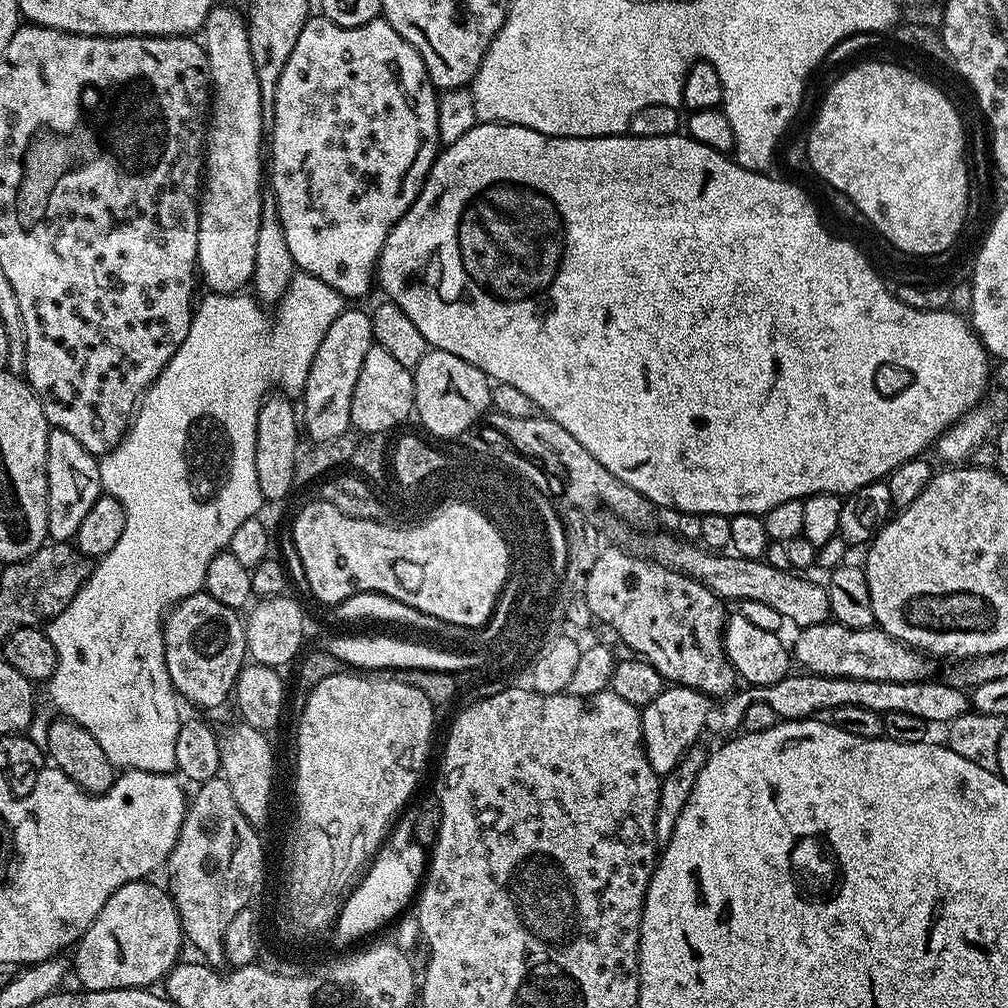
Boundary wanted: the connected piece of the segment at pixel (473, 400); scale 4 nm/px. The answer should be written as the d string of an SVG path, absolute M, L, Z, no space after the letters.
M429 350L414 369L412 381L416 395L415 415L420 415L425 430L432 436L445 438L449 433L471 429L485 419L492 407L492 384L487 374L449 352Z

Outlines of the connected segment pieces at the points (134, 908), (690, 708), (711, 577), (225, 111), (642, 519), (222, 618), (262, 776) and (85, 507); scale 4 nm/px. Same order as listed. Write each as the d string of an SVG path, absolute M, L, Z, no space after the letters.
M147 879L135 880L129 884L123 884L118 890L114 890L114 894L110 894L110 898L106 898L106 906L102 906L102 910L98 910L98 918L94 918L94 922L84 931L84 935L80 937L75 945L74 953L76 952L76 968L74 964L74 976L80 979L79 987L89 992L101 992L102 990L114 990L115 988L148 988L156 986L163 981L168 975L168 971L174 967L181 959L180 947L185 947L186 939L183 932L183 926L180 924L179 912L175 908L175 903L172 901L169 893L163 887L161 889L156 884L148 884Z
M801 671L799 673L800 676L795 676L795 674L789 674L783 676L781 680L778 682L774 682L773 684L769 684L767 686L756 686L751 690L744 690L748 692L740 692L741 690L733 691L732 695L721 699L719 703L711 696L703 696L698 690L694 690L693 688L682 688L679 686L668 686L665 687L663 692L660 692L658 698L654 698L654 702L650 702L649 704L643 705L640 717L642 718L642 736L644 738L644 753L646 754L646 758L650 762L650 766L654 771L656 771L657 776L663 778L666 774L670 774L670 770L674 770L674 766L678 766L680 764L681 758L689 752L690 749L697 747L700 735L703 734L704 728L709 728L712 732L728 732L724 734L732 734L740 728L740 723L742 722L742 714L746 714L746 710L750 710L750 706L755 700L758 702L766 702L766 706L770 706L773 710L775 710L777 717L781 721L786 720L807 720L809 718L819 717L821 714L831 713L833 708L841 708L842 706L862 706L866 710L874 710L875 712L879 712L881 714L886 712L901 712L902 714L914 714L914 718L922 718L923 720L927 720L931 723L944 722L946 724L950 724L956 718L962 717L962 715L966 715L970 711L970 696L967 691L962 689L955 689L954 686L950 686L944 682L943 679L937 678L929 678L926 680L915 680L914 682L878 682L877 680L859 680L858 678L842 678L841 676L813 676L810 672Z
M652 536L645 542L643 551L657 564L686 573L725 602L753 600L763 602L765 606L774 606L774 610L778 610L778 614L782 614L785 621L792 623L793 620L797 629L829 623L832 607L828 589L823 583L815 584L814 581L807 580L807 575L797 574L792 570L778 570L763 559L751 560L737 554L717 554L693 544L675 540L672 536Z
M213 6L204 19L202 29L202 43L204 53L208 56L208 75L210 77L210 127L206 132L206 167L202 173L202 184L206 191L201 195L200 221L198 222L198 254L196 255L196 266L202 277L202 284L216 294L236 294L247 289L252 283L252 275L255 270L255 254L257 253L257 239L260 215L262 214L263 192L266 182L262 180L262 160L260 158L260 146L266 138L266 125L262 122L262 94L258 94L258 74L254 72L254 58L250 58L250 38L248 37L248 26L243 15L240 16L232 8L220 8Z
M489 411L486 424L505 435L505 444L509 448L516 449L549 473L560 476L565 482L564 496L571 507L593 510L601 504L618 519L636 528L644 528L651 522L653 504L638 494L638 490L614 478L614 474L610 474L610 470L606 470L606 466L602 466L602 462L598 462L598 458L594 458L594 454L590 454L590 450L586 450L578 438L574 438L574 434L562 430L562 426L558 426L558 422L554 422L547 414L538 414L534 418L509 418L506 414Z
M203 590L173 606L164 617L164 661L177 697L200 708L216 708L227 700L229 703L236 675L246 663L244 626L237 609L222 606L218 598Z
M235 722L220 736L220 770L238 809L252 825L262 826L272 808L272 779L276 776L276 760L272 757L269 737L254 726Z
M52 428L46 442L46 474L48 475L48 535L53 541L68 542L86 519L90 506L102 495L100 460L91 456L66 430Z

